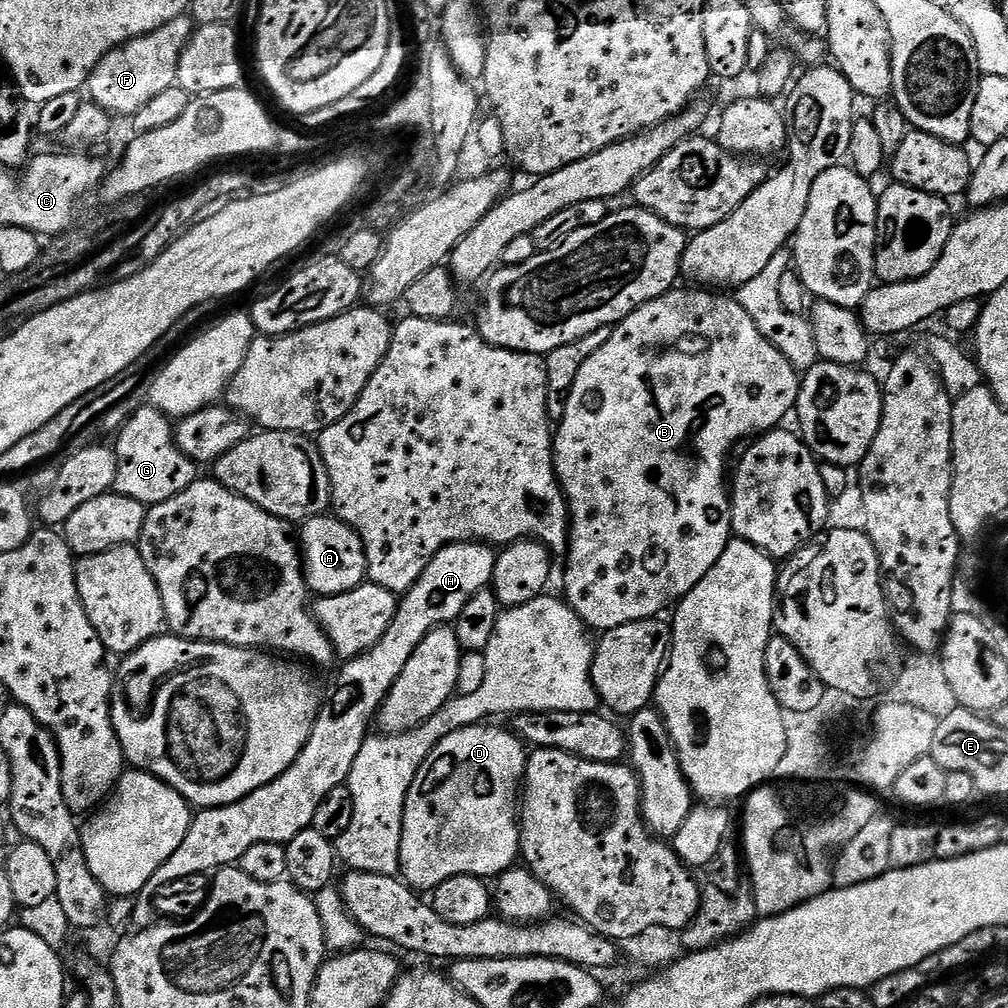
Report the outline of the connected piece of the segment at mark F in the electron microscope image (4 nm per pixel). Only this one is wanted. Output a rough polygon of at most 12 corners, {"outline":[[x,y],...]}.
{"outline":[[191,15],[134,36],[88,75],[91,103],[130,118],[176,84]]}

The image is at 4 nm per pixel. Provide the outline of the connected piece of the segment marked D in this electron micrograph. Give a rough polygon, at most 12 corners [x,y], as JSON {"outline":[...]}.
{"outline":[[475,724],[408,791],[417,890],[499,877],[521,855],[529,749]]}

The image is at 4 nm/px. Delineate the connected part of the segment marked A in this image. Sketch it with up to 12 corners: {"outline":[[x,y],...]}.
{"outline":[[325,514],[298,543],[309,593],[346,594],[368,580],[364,543]]}

